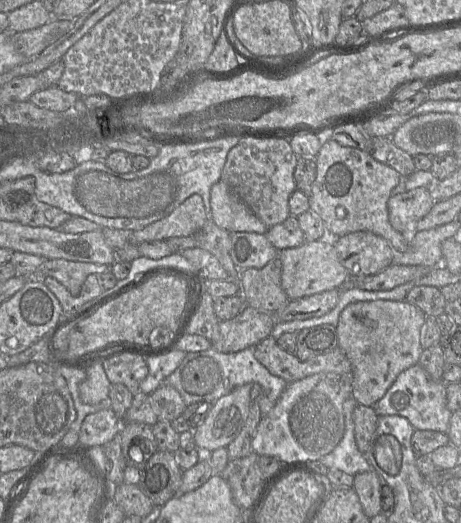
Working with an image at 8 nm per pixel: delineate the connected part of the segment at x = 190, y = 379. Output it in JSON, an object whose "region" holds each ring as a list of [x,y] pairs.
{"region":[[[212,347],[200,352],[186,353],[180,365],[162,384],[175,388],[182,396],[186,406],[189,406],[200,401],[216,402],[236,387],[248,383],[258,383],[262,387],[260,401],[262,418],[272,410],[288,384],[283,378],[272,375],[255,358],[254,347],[233,353],[222,353]]]}

